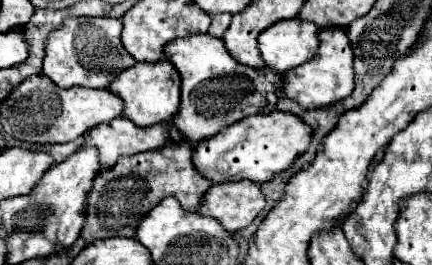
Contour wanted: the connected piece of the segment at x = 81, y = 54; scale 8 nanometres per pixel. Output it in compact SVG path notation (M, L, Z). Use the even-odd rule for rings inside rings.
M78 16L64 20L64 24L58 30L54 30L46 40L44 74L60 88L70 88L70 86L108 88L110 82L122 70L136 64L136 60L122 46L120 32L122 32L122 22L118 18Z

